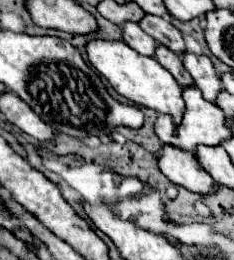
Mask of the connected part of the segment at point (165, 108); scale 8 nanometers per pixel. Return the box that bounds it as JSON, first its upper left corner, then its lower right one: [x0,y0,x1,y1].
[87,39,185,125]

